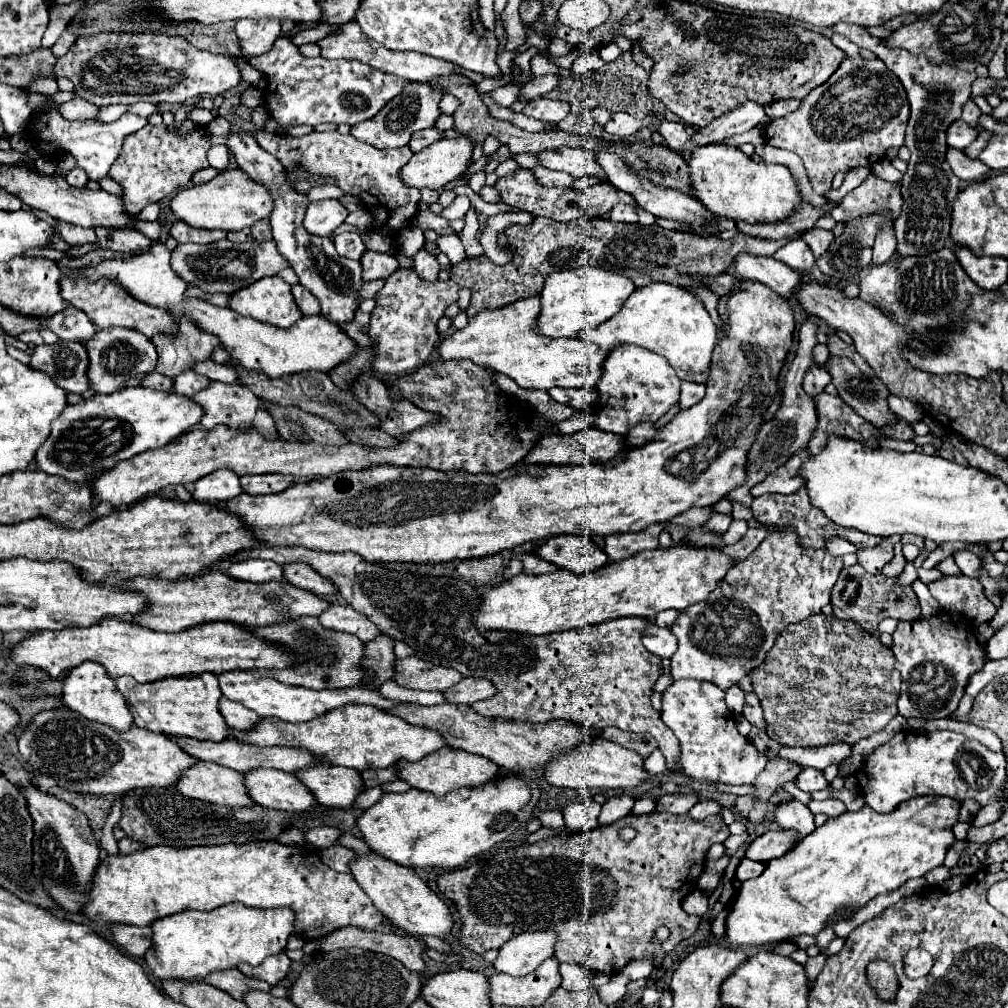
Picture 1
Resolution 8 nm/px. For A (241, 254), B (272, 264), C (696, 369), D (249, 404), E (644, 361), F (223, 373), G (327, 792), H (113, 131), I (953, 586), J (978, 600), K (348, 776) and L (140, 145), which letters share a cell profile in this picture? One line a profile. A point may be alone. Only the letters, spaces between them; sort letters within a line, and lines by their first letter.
A B
C
D
E
F
G K
H
I J
L

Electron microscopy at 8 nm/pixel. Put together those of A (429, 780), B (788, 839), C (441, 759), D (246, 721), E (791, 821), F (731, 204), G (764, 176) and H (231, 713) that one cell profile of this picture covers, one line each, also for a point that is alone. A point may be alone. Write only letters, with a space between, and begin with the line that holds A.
A C
B
D H
E
F G

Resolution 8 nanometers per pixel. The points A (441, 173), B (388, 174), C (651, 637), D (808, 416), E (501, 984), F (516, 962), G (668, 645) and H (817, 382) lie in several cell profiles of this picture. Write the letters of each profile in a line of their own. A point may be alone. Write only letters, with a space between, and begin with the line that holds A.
A
B
C G
D
E
F
H

